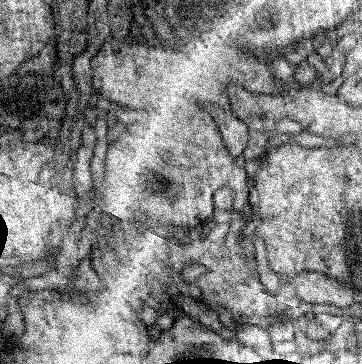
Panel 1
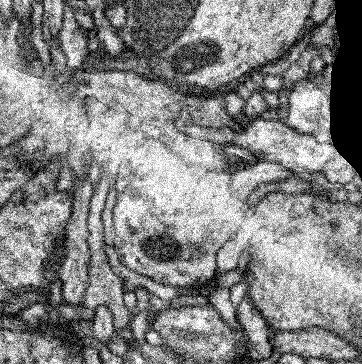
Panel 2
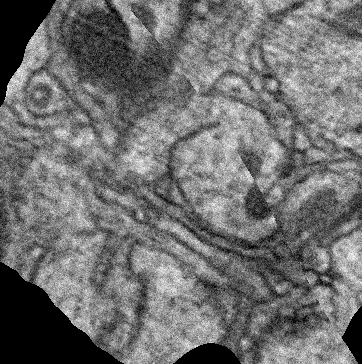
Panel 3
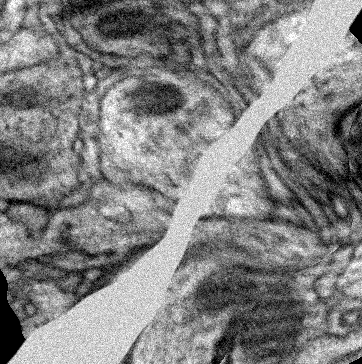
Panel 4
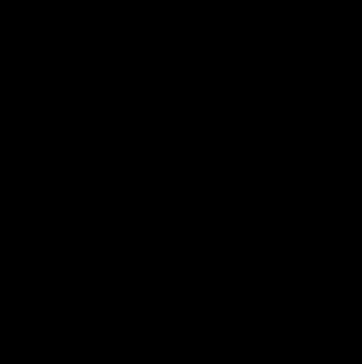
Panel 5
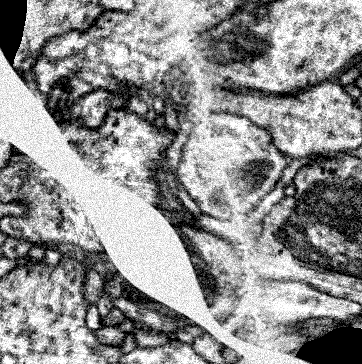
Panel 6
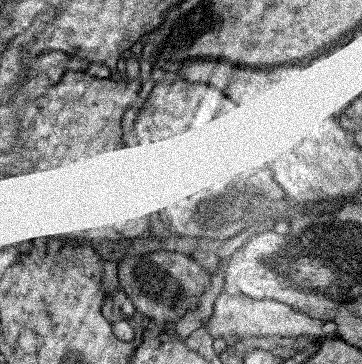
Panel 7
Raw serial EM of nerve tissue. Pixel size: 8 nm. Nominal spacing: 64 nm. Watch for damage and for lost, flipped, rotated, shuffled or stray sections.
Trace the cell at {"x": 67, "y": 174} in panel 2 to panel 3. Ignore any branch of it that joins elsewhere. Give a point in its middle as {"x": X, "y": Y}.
{"x": 121, "y": 256}

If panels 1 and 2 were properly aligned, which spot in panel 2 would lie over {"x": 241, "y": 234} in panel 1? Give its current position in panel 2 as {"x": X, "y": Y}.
{"x": 246, "y": 293}

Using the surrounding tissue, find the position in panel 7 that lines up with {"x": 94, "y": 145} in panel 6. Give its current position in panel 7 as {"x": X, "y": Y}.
{"x": 52, "y": 102}

